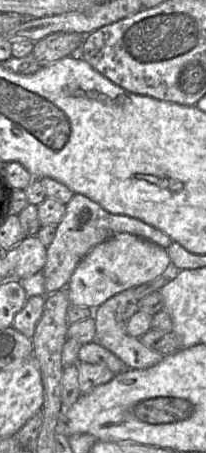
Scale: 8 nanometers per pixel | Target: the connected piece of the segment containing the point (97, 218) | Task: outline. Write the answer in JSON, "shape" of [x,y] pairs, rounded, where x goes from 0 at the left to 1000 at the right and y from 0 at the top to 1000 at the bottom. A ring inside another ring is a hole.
{"shape":[[[369,426],[320,450],[316,472],[272,497],[252,534],[228,543],[204,594],[223,651],[316,638],[393,572],[471,539],[568,514],[617,512],[811,550],[835,528],[782,508],[636,477],[544,472],[413,430]]]}

